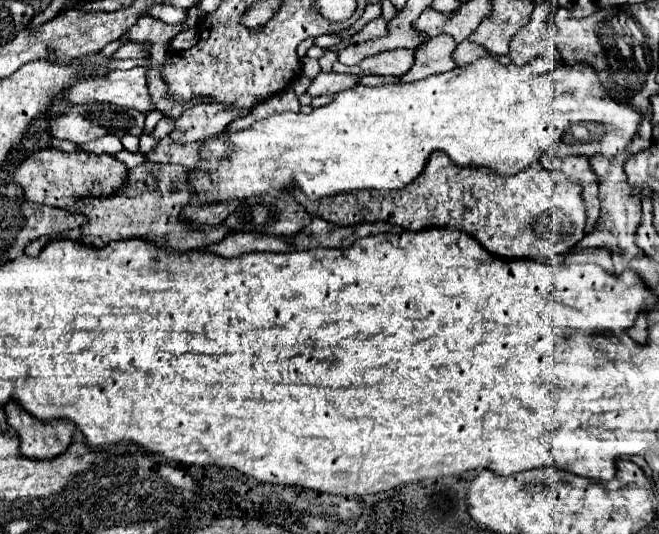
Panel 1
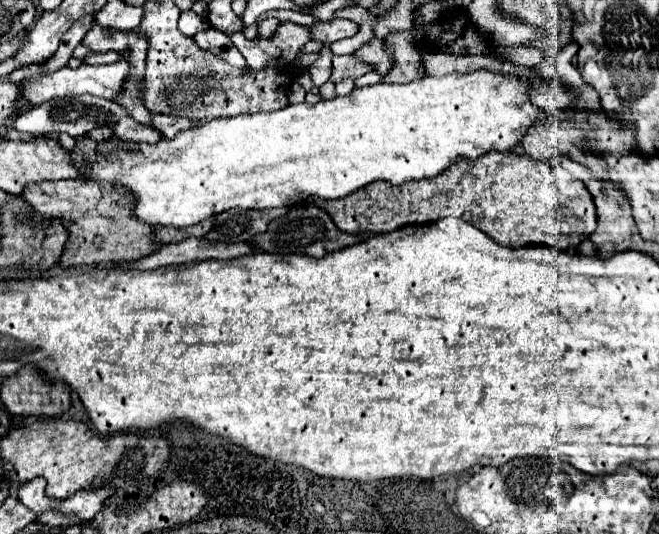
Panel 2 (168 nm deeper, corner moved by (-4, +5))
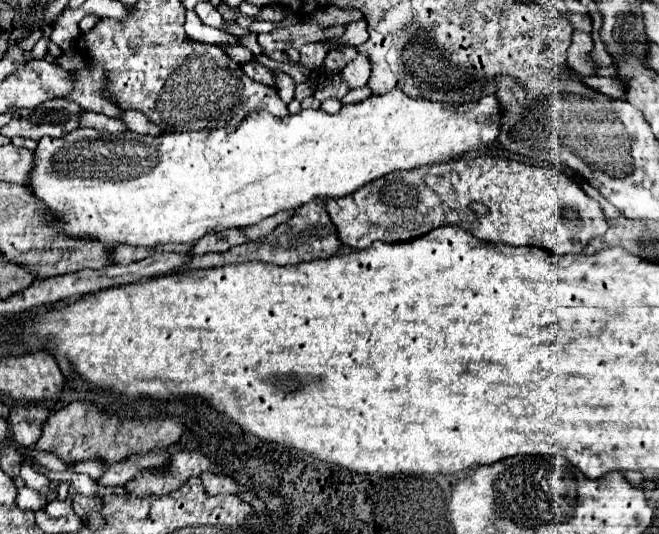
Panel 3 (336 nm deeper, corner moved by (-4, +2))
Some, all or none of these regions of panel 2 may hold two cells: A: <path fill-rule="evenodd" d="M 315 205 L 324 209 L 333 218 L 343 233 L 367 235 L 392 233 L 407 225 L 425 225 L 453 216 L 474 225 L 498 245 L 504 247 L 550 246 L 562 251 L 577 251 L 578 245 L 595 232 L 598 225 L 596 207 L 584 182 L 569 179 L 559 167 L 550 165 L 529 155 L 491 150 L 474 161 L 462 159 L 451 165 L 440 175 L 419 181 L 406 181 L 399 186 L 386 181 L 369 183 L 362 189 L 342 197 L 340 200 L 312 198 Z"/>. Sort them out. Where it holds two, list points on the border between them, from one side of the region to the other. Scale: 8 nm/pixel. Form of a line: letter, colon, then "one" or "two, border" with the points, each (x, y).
A: one

